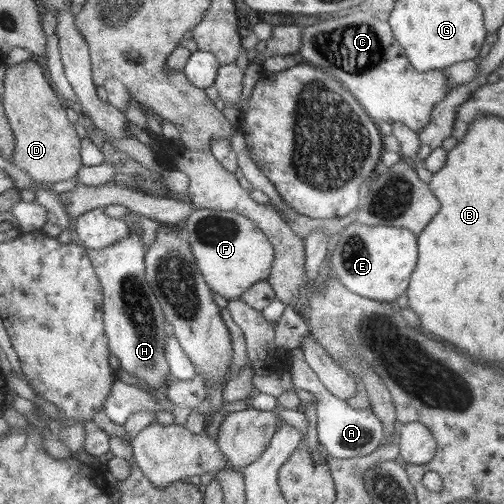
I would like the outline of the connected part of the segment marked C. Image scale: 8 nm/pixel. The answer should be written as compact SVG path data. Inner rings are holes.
M366 12L302 27L302 46L298 51L306 64L314 64L338 78L377 123L404 123L413 132L420 133L431 119L435 104L450 92L446 72L416 71L394 40L388 22Z

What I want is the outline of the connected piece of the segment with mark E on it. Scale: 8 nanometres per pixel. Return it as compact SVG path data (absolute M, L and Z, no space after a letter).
M350 223L341 229L340 238L332 250L331 275L354 294L395 303L396 298L406 292L417 265L417 239L407 228Z

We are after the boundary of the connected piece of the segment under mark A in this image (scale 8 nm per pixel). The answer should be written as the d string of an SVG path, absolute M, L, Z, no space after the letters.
M299 348L290 349L292 382L298 388L311 392L316 398L317 408L317 433L319 443L328 451L329 456L334 458L356 458L366 456L382 444L385 432L380 420L371 409L354 409L347 401L334 396L319 381L317 374L304 360L303 352Z

